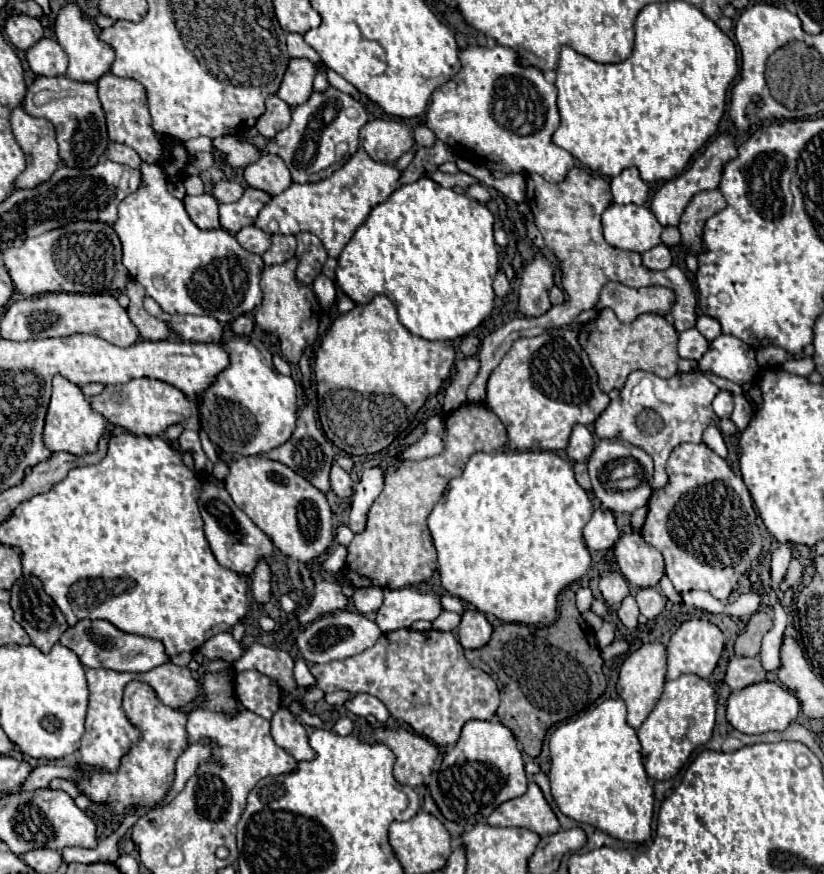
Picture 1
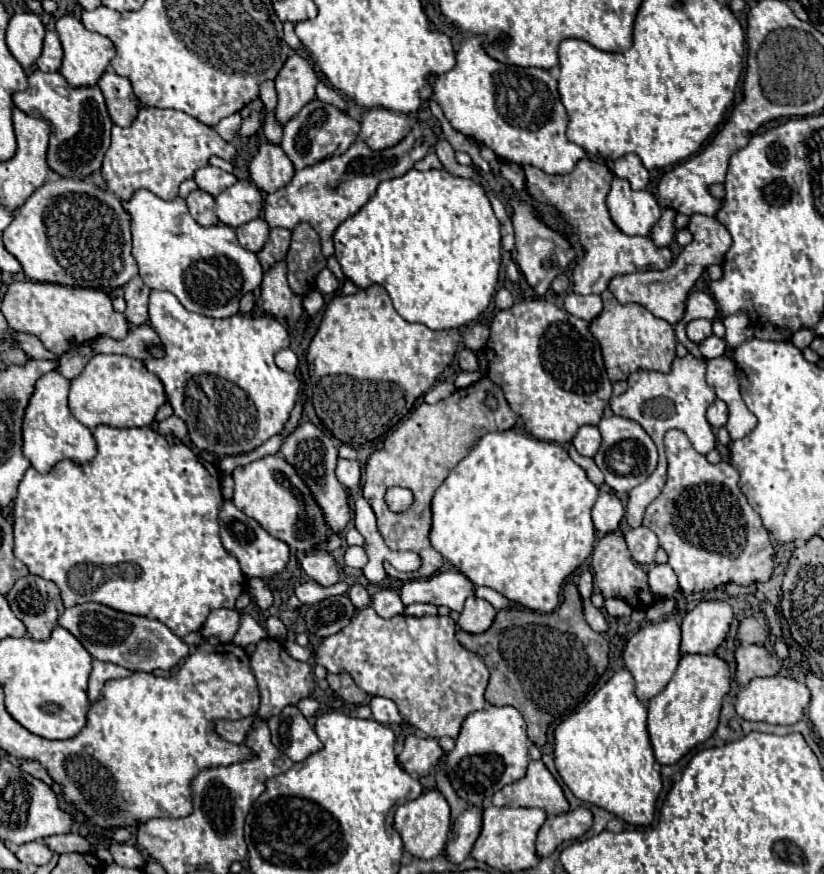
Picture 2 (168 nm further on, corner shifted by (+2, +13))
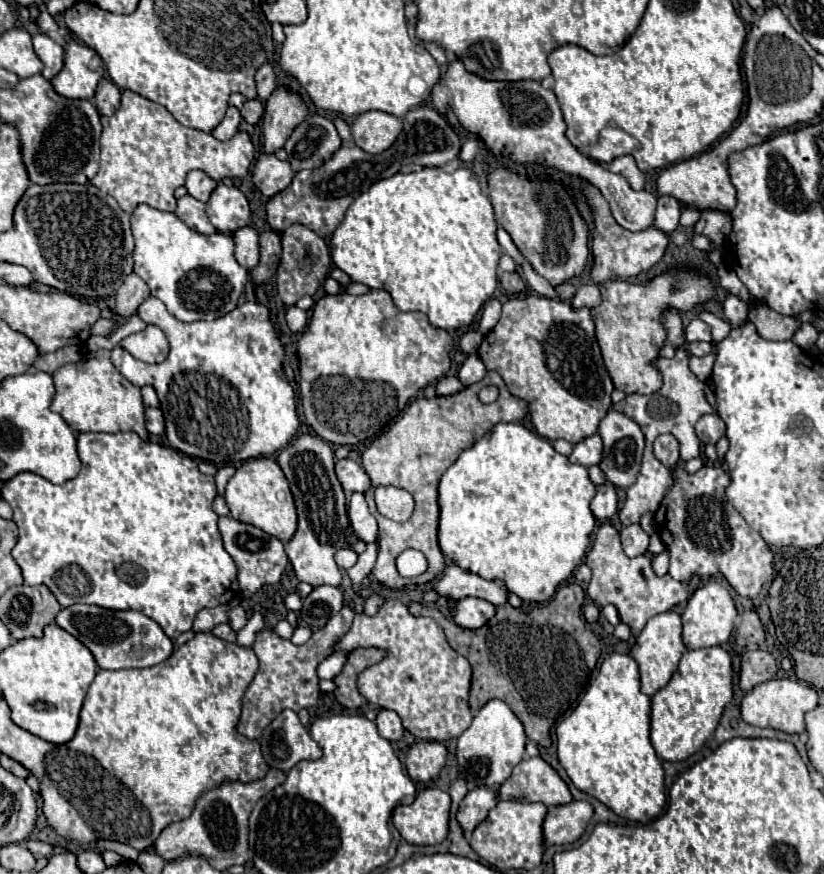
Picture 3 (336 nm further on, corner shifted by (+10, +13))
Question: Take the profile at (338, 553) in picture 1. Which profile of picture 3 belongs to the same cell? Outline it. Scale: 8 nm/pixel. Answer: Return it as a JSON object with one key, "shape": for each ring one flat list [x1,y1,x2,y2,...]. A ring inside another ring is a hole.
{"shape":[[370,543,368,549,358,557,358,563,348,569,348,575,350,575,350,579,352,579,352,589,354,589,356,595,360,595,362,581,364,581,364,577,372,571,372,567,374,567,374,563,376,563,376,555,378,555,378,545,376,545,376,543]]}

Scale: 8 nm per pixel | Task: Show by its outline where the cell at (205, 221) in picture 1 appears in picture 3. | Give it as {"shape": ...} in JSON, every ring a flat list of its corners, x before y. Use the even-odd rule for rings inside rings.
{"shape":[[184,195,182,199,178,199,178,205,176,205,176,217,182,219,190,229,202,233,202,235,212,235,216,229,214,225,208,221,208,215,206,215,206,203,190,197,190,195]]}

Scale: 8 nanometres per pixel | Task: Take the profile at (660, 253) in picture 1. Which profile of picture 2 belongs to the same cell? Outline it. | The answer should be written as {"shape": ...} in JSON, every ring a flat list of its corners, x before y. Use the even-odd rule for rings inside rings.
{"shape":[[662,209,662,217,660,221,654,225,652,233,650,233,650,239,658,245,658,247,668,247,670,241,674,239,674,211,672,209]]}

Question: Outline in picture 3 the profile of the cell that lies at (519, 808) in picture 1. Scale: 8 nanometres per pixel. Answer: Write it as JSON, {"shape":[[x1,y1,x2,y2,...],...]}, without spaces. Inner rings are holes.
{"shape":[[524,757,514,767,510,779,502,783,498,797,540,801,548,807,566,805,572,801,566,781,542,757]]}

